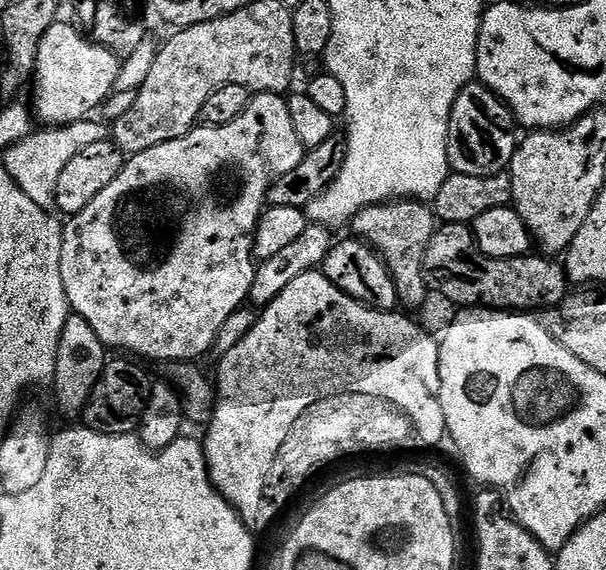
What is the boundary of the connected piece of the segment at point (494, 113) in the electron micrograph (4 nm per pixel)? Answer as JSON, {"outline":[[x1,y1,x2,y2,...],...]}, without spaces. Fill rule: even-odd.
{"outline":[[470,83,459,91,449,116,447,151,452,172,463,175,495,175,509,168,519,144,519,129,510,109,486,85]]}

